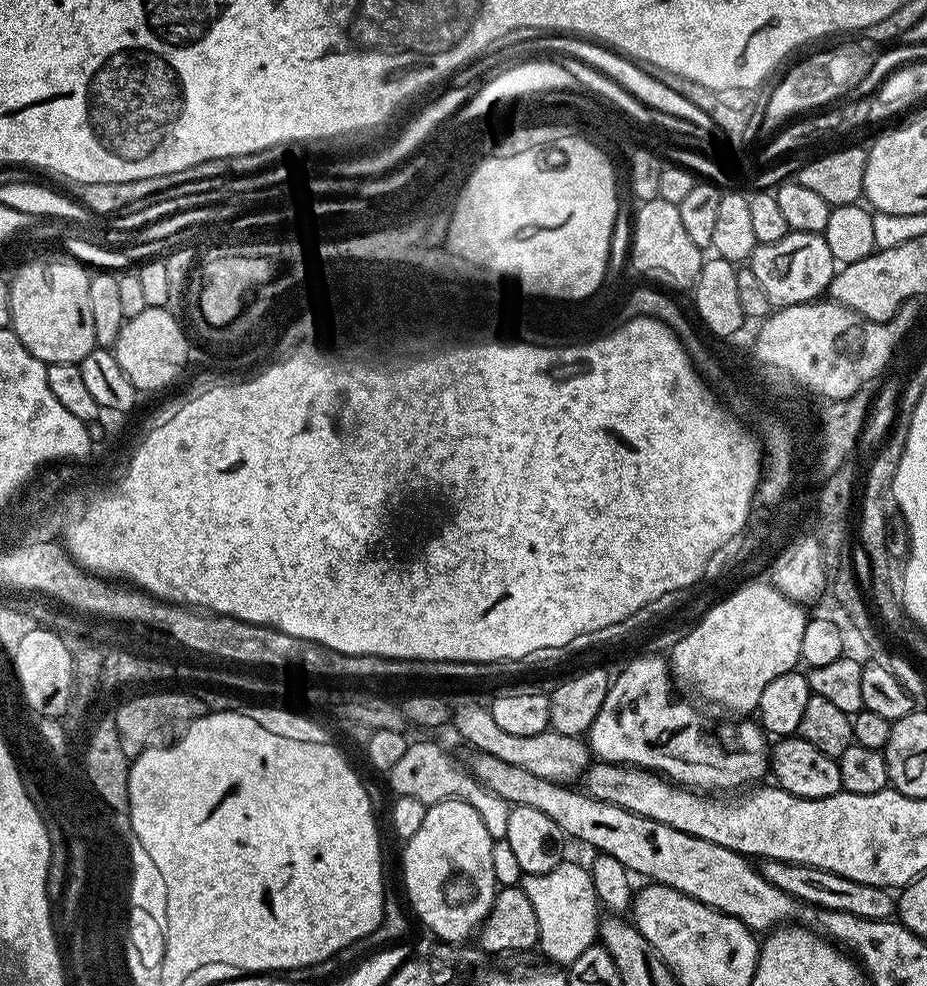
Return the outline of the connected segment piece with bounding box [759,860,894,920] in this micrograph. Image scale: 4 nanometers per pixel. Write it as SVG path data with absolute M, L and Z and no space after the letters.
M765 860L759 865L759 869L766 882L778 886L778 890L782 890L787 896L793 896L815 909L829 908L832 912L854 914L867 920L886 920L894 912L894 896L887 888L866 886L862 882L854 882L850 878L842 878L826 870L818 870L814 866L802 866L781 860Z

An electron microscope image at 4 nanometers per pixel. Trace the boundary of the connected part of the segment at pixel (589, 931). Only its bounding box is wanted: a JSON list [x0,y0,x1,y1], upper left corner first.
[520,860,600,966]

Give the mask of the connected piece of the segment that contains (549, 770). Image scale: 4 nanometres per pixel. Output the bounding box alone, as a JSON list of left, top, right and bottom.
[454,704,590,785]

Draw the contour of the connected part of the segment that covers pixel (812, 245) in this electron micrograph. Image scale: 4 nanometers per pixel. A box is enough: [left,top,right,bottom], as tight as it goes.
[750,230,838,309]

